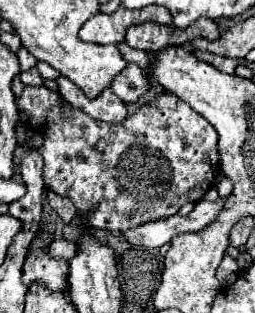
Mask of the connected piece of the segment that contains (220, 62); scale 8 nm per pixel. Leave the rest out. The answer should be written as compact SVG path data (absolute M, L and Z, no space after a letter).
M193 50L193 54L195 56L199 56L201 60L205 60L205 62L209 62L209 64L213 64L217 70L223 70L223 72L227 72L227 74L231 74L233 70L235 70L235 66L239 64L237 60L233 60L233 58L225 58L225 56L217 56L217 54L211 54L211 52L201 52L201 50Z

